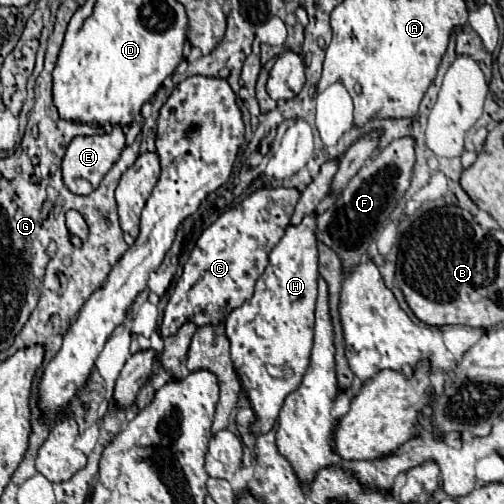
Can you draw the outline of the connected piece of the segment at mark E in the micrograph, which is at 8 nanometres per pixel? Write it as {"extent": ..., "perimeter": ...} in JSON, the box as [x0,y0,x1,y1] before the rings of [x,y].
{"extent":[62,127,124,195],"perimeter":[[[114,127],[112,133],[106,133],[106,135],[76,137],[68,145],[66,155],[64,155],[64,161],[62,161],[62,179],[64,179],[64,185],[72,193],[76,193],[76,195],[90,195],[100,185],[100,181],[110,171],[110,167],[118,161],[122,149],[124,149],[124,133],[122,133],[122,127]]]}

